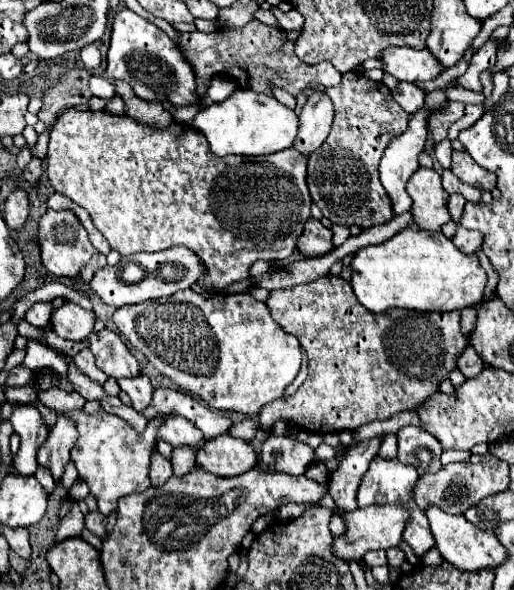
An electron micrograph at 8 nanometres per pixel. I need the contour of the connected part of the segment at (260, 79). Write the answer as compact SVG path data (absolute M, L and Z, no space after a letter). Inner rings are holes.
M252 19L242 29L222 27L222 29L216 29L214 33L200 33L200 31L184 33L180 35L180 51L188 59L188 63L194 67L200 95L206 93L210 79L216 75L234 79L240 89L272 95L272 89L280 87L294 97L298 97L310 85L332 87L332 85L338 85L342 79L342 75L328 61L322 61L316 65L308 65L300 61L294 53L294 41L288 41L280 27L264 25L256 19Z

